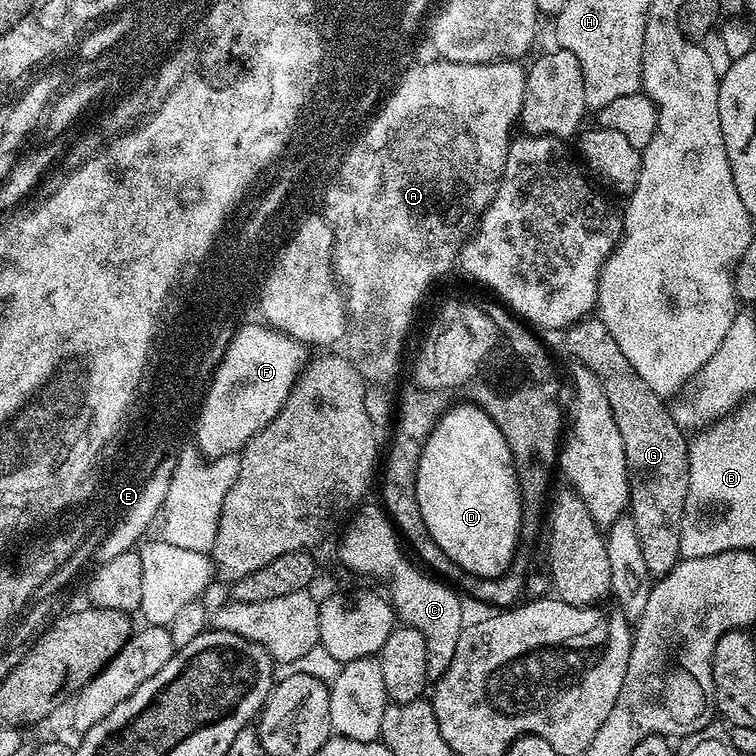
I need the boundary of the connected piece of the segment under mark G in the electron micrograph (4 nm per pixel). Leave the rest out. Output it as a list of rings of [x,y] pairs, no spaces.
[[[585,318],[571,324],[563,333],[564,344],[573,357],[573,361],[585,364],[602,382],[602,390],[606,394],[606,402],[610,402],[610,410],[614,414],[614,422],[618,422],[618,434],[622,434],[622,446],[626,450],[626,470],[628,471],[628,512],[634,522],[634,530],[638,530],[638,546],[642,546],[642,558],[646,561],[646,570],[650,570],[653,578],[659,578],[681,560],[680,531],[684,521],[684,508],[688,505],[688,487],[690,486],[690,466],[688,465],[689,437],[684,437],[678,421],[672,417],[667,408],[665,397],[660,396],[626,362],[626,354],[618,350],[618,342],[614,342],[614,334],[606,330],[606,326],[598,318]]]

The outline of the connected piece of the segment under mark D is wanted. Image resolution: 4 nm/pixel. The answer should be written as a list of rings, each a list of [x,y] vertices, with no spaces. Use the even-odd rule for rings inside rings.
[[[465,402],[457,408],[449,407],[447,411],[440,417],[440,421],[436,423],[436,429],[428,435],[426,446],[422,450],[422,458],[418,462],[418,478],[416,479],[416,489],[418,490],[418,510],[422,510],[422,522],[426,522],[426,530],[430,530],[430,538],[434,538],[434,542],[438,542],[438,546],[442,550],[442,554],[446,554],[446,558],[450,558],[450,562],[454,562],[464,572],[468,572],[471,576],[479,576],[482,580],[492,580],[495,576],[500,576],[507,572],[513,560],[518,555],[516,544],[521,543],[520,538],[520,519],[522,518],[522,505],[520,502],[520,487],[518,486],[518,478],[514,470],[514,462],[510,454],[510,446],[506,446],[506,438],[502,438],[502,430],[498,430],[498,426],[494,426],[494,422],[485,414],[476,404]]]

